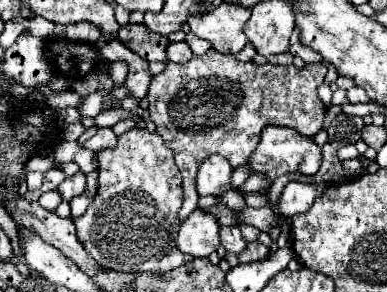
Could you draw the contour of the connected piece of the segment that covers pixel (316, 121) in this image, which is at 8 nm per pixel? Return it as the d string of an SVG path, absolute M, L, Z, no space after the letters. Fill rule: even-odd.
M210 51L206 57L192 57L188 63L166 63L166 69L152 77L148 89L148 111L150 119L156 123L156 133L164 139L166 147L174 151L176 165L182 173L184 203L180 207L180 221L186 219L198 207L198 191L194 187L194 175L202 165L202 159L218 153L230 161L232 167L238 167L248 161L254 147L258 147L260 133L266 125L282 125L300 131L306 137L314 137L322 129L326 107L318 97L318 87L324 83L326 67L322 63L312 63L302 69L284 67L284 65L256 65L254 61L238 61L232 55L222 55Z

